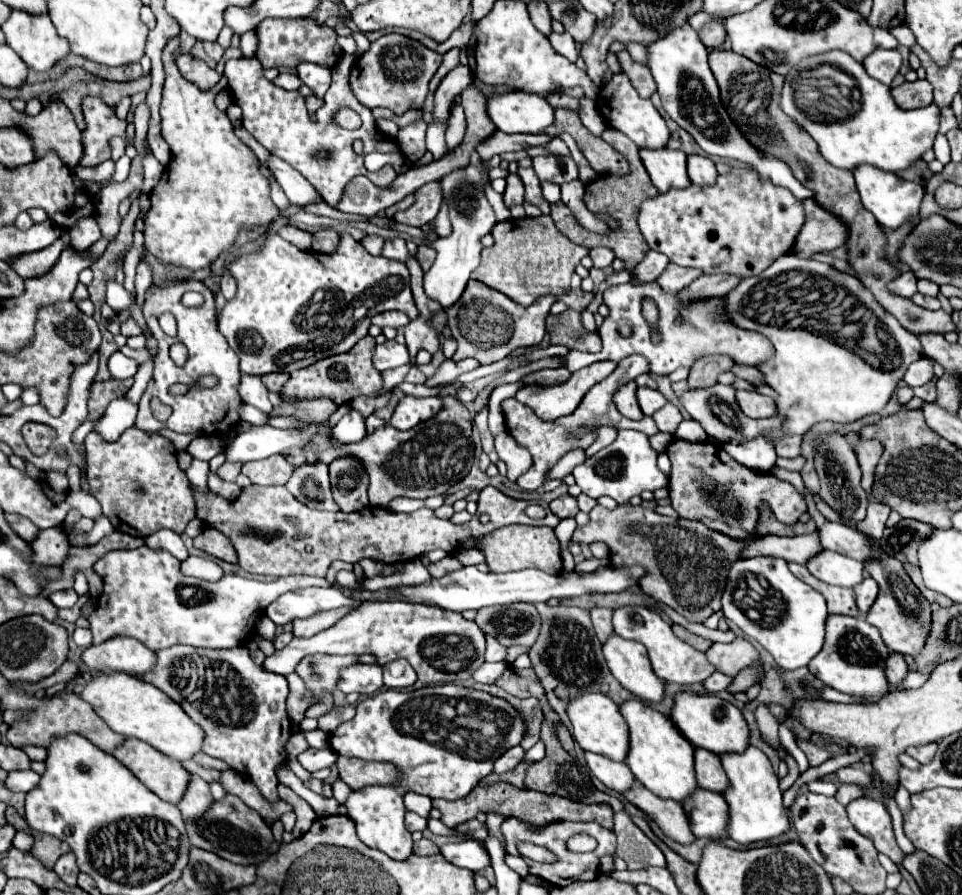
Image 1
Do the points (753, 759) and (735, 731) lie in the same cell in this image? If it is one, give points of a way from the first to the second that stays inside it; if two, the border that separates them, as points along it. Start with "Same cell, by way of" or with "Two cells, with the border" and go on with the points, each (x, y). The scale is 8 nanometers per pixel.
Two cells, with the border (720, 756), (722, 754), (727, 753), (743, 753), (743, 751), (745, 751), (745, 749), (748, 749), (749, 745), (751, 744)

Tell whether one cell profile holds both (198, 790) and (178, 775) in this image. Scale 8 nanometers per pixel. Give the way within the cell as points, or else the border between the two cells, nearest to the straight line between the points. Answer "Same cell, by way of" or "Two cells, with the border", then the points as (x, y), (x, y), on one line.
Two cells, with the border (177, 806), (179, 804), (179, 801), (183, 800), (185, 793), (187, 793), (188, 791), (189, 785), (191, 784), (192, 774)

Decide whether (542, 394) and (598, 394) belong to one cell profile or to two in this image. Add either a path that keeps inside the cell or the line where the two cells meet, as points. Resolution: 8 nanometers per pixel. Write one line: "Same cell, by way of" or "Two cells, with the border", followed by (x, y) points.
Two cells, with the border (515, 398), (531, 407), (541, 419), (552, 421), (573, 413), (587, 394), (587, 391), (593, 385), (609, 377), (617, 368), (617, 364)

